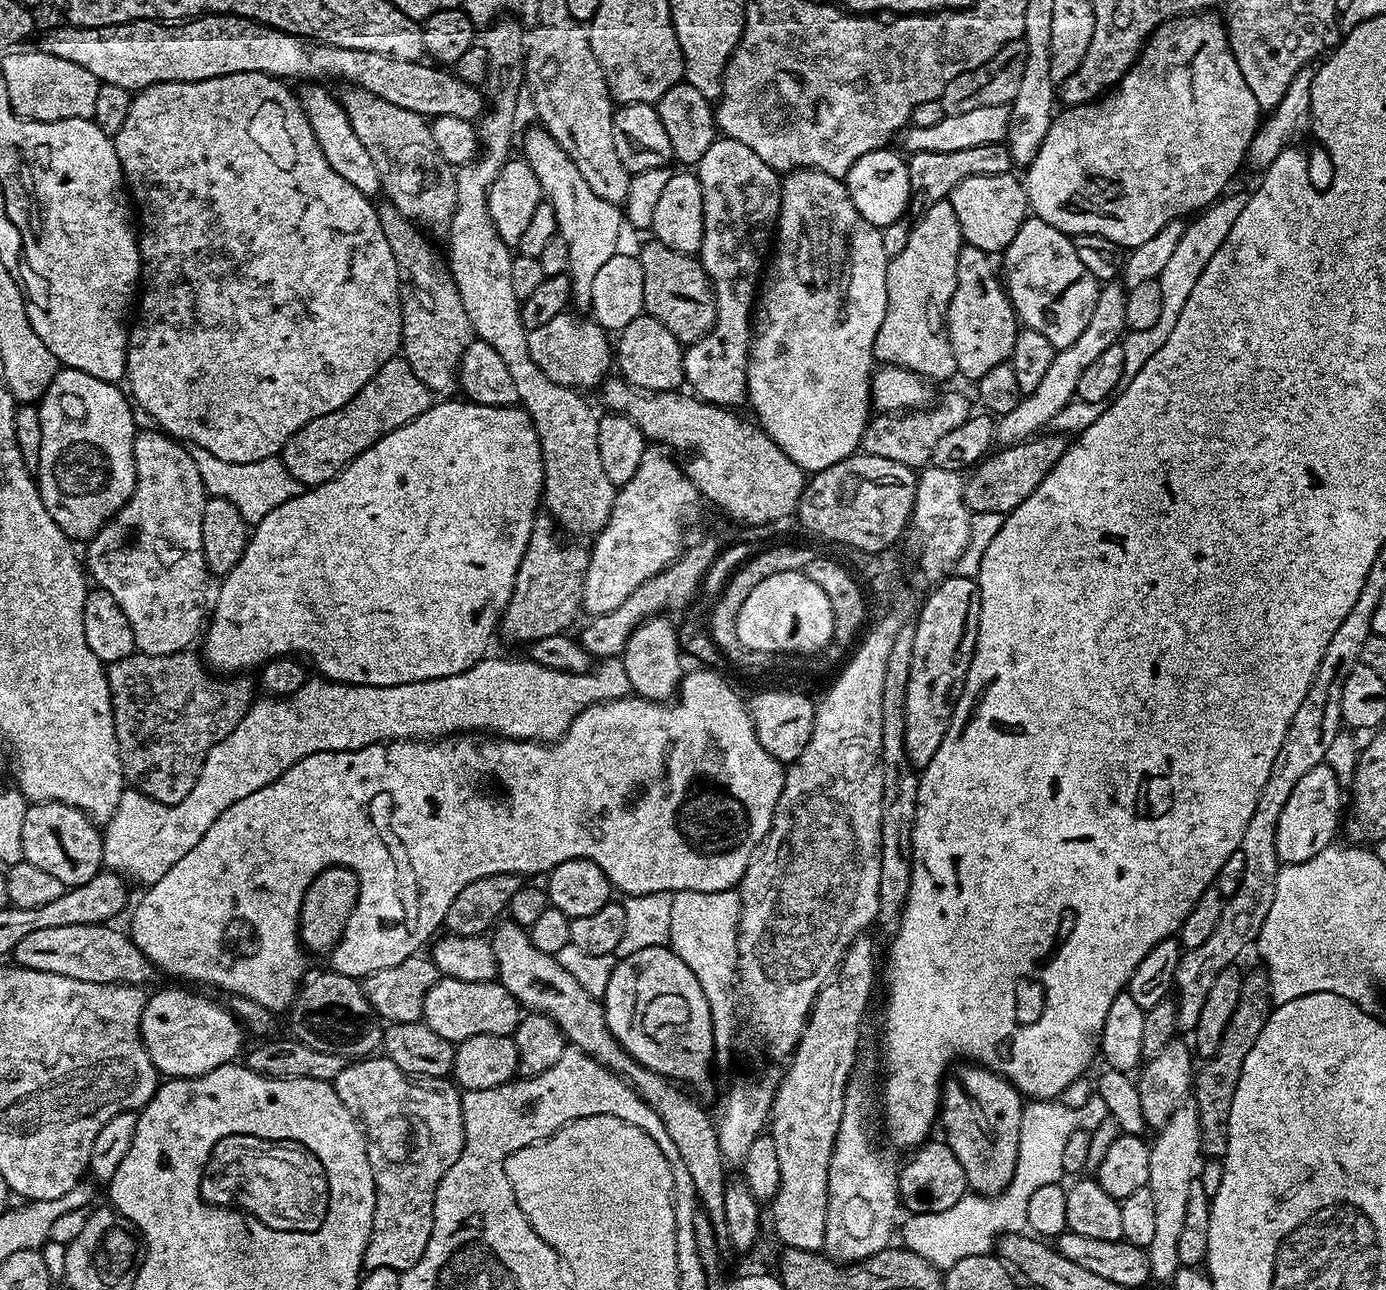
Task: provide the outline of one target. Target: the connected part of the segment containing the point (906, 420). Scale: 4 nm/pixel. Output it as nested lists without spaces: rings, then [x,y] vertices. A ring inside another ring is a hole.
[[[948,392],[926,408],[918,408],[903,414],[876,414],[869,419],[866,430],[860,439],[859,451],[874,458],[890,458],[890,462],[902,462],[902,466],[913,470],[931,465],[934,445],[950,434],[962,422],[973,415],[974,404],[960,392]]]

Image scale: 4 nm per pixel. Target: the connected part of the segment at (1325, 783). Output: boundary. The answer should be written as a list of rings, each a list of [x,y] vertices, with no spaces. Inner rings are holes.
[[[1327,763],[1314,766],[1314,770],[1306,770],[1306,774],[1302,774],[1298,786],[1294,786],[1290,793],[1282,814],[1278,814],[1274,846],[1281,865],[1306,862],[1333,843],[1332,835],[1338,832],[1338,825],[1342,820],[1340,789],[1342,783]]]

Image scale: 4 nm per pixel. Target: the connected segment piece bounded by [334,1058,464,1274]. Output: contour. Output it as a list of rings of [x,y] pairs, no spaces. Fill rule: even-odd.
[[[360,1058],[355,1062],[348,1063],[342,1070],[342,1074],[338,1074],[338,1078],[334,1082],[334,1087],[338,1098],[342,1098],[344,1105],[352,1109],[352,1115],[357,1117],[359,1123],[362,1125],[362,1131],[368,1142],[370,1170],[374,1174],[376,1205],[374,1206],[374,1218],[372,1219],[370,1238],[368,1239],[368,1245],[364,1251],[364,1268],[367,1269],[368,1272],[373,1272],[379,1268],[389,1268],[390,1270],[403,1274],[404,1271],[408,1268],[413,1268],[416,1263],[424,1257],[426,1242],[430,1242],[430,1234],[432,1233],[436,1191],[442,1182],[442,1178],[446,1174],[446,1170],[450,1170],[450,1166],[454,1166],[454,1162],[458,1162],[458,1154],[462,1154],[462,1146],[464,1145],[464,1111],[462,1110],[462,1102],[460,1101],[462,1092],[455,1083],[449,1082],[447,1079],[421,1082],[419,1079],[405,1076],[402,1070],[398,1070],[398,1066],[394,1066],[392,1060],[387,1058],[376,1059],[377,1058]]]

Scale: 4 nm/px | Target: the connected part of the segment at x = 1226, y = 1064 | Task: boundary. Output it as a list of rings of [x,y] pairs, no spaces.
[[[1257,966],[1253,972],[1243,973],[1242,990],[1238,994],[1238,1006],[1234,1006],[1234,1014],[1230,1014],[1230,1022],[1226,1022],[1226,1030],[1222,1030],[1222,1042],[1218,1042],[1218,1050],[1199,1065],[1190,1089],[1190,1096],[1196,1103],[1198,1126],[1200,1127],[1200,1150],[1205,1157],[1223,1158],[1228,1153],[1228,1123],[1230,1122],[1230,1106],[1234,1106],[1234,1090],[1238,1090],[1238,1078],[1242,1074],[1242,1062],[1246,1062],[1246,1054],[1254,1042],[1258,1042],[1258,1034],[1262,1034],[1262,1026],[1270,1018],[1272,1009],[1272,991],[1268,985],[1268,973]]]

